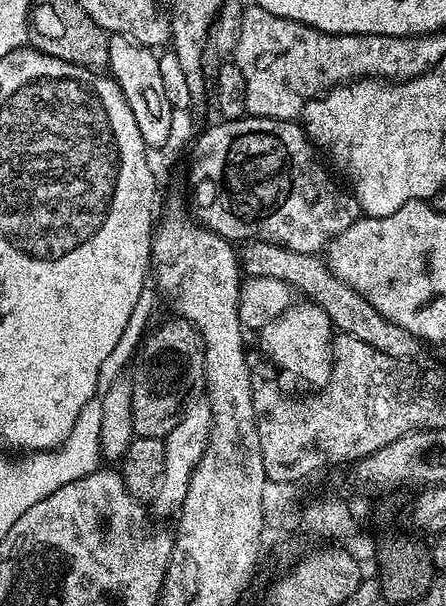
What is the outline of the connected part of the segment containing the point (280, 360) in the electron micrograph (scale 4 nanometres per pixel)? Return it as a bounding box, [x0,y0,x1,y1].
[259,305,333,389]

